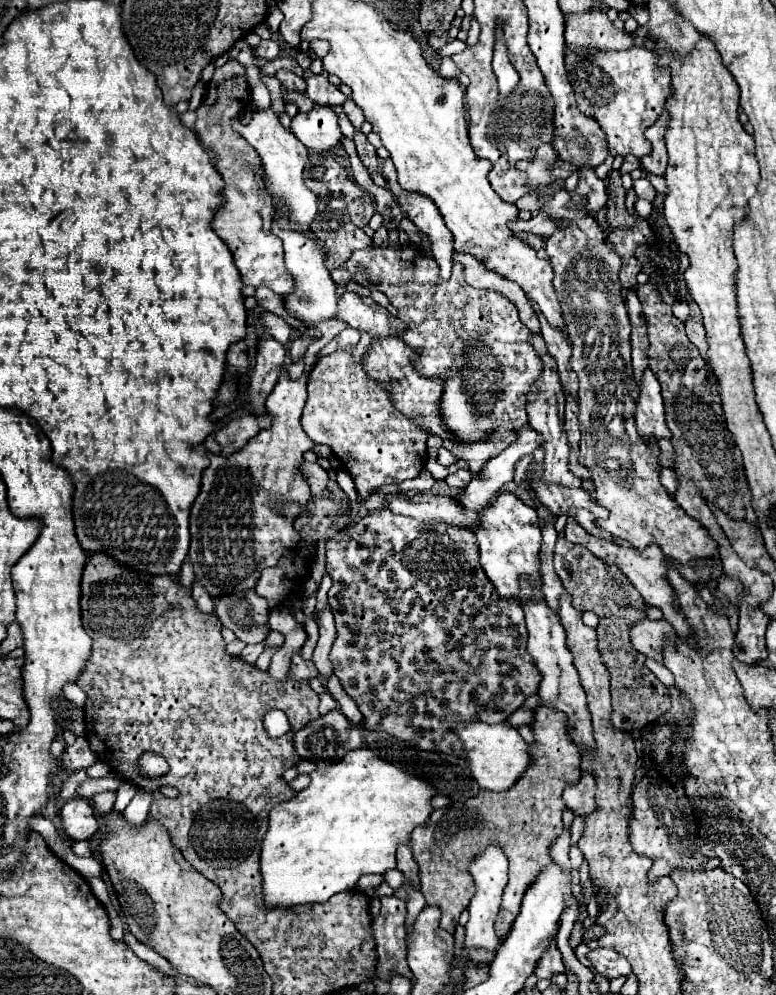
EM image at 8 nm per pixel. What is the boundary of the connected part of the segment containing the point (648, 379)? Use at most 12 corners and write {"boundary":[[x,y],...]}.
{"boundary":[[646,369],[636,401],[644,439],[670,437],[656,375]]}

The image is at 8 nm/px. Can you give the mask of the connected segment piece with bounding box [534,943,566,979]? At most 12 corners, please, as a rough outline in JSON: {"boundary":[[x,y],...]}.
{"boundary":[[556,943],[550,945],[534,975],[552,979],[564,973],[560,951]]}

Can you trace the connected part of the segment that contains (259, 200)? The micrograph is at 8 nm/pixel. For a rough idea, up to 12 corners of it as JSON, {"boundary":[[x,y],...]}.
{"boundary":[[216,67],[196,135],[224,179],[212,229],[244,285],[288,295],[258,153],[232,129],[246,67]]}

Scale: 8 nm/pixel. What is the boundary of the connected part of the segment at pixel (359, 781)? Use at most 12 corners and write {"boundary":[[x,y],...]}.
{"boundary":[[366,747],[272,807],[266,907],[396,867],[434,789]]}

